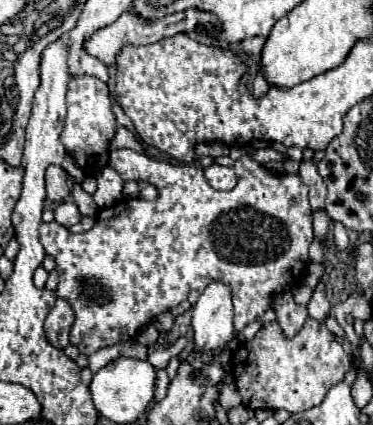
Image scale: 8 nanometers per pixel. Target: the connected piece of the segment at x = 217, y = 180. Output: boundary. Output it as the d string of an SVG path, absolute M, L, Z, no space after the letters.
M211 165L205 169L205 177L209 185L217 191L229 191L237 185L237 175L231 167L221 167L221 165Z

